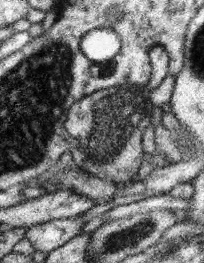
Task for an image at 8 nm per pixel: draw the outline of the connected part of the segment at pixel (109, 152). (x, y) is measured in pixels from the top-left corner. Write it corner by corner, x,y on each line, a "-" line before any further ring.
148,85
108,87
82,97
68,109
64,126
69,135
79,140
79,148
86,156
86,163
81,167
83,171
118,186
137,178
144,159
141,137
145,128
151,125
154,108
149,99
150,92

